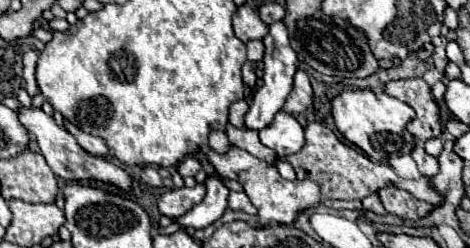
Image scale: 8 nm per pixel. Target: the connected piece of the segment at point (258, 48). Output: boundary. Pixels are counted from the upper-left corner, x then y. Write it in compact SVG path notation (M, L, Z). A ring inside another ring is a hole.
M249 41L247 43L247 59L249 61L261 61L263 55L265 55L263 41Z

